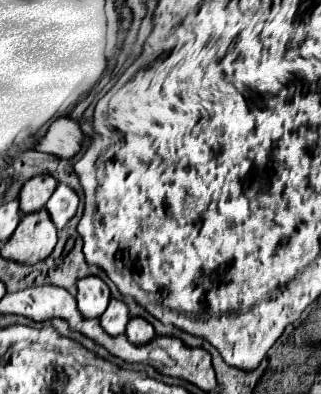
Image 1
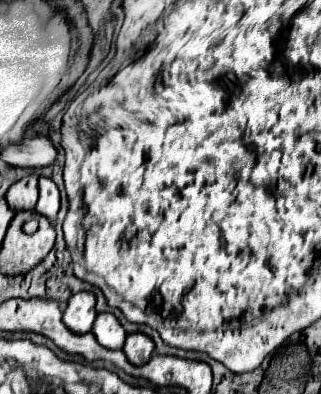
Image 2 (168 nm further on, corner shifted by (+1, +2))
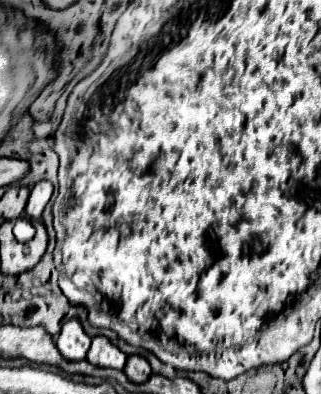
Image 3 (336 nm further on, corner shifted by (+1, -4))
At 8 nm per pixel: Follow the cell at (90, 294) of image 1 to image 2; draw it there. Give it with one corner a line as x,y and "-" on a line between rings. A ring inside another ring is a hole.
92,292
74,294
64,310
64,324
74,332
88,332
96,318
96,296

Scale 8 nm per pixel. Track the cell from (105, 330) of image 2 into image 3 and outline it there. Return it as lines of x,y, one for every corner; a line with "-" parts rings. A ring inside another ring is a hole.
104,336
92,338
92,346
88,350
88,362
98,366
98,368
116,368
124,370
126,364
126,354
120,352
116,346
108,342

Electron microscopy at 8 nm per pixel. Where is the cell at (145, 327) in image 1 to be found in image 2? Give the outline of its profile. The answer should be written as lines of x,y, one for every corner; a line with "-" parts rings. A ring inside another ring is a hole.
132,332
126,336
126,344
122,348
128,356
128,360
134,366
140,366
144,362
148,362
152,350
154,350
154,342
150,340
150,336
146,336
144,332

